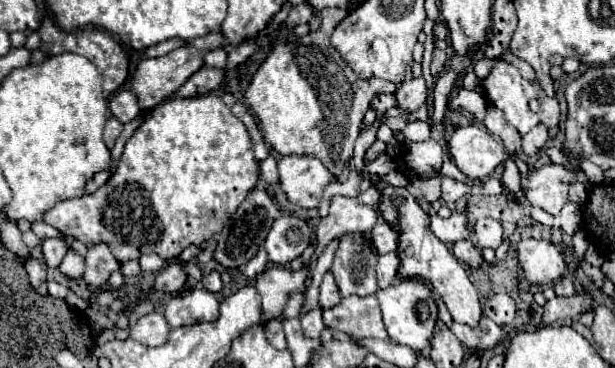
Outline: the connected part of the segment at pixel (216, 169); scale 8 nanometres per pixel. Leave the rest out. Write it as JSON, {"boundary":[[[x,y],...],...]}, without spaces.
{"boundary":[[[216,94],[196,98],[178,98],[156,106],[126,142],[112,178],[94,194],[58,202],[44,214],[44,222],[58,228],[86,246],[108,242],[118,262],[138,260],[144,254],[158,254],[164,260],[176,260],[190,244],[200,246],[218,234],[232,218],[236,208],[258,182],[258,160],[252,152],[250,136],[244,124]]]}

